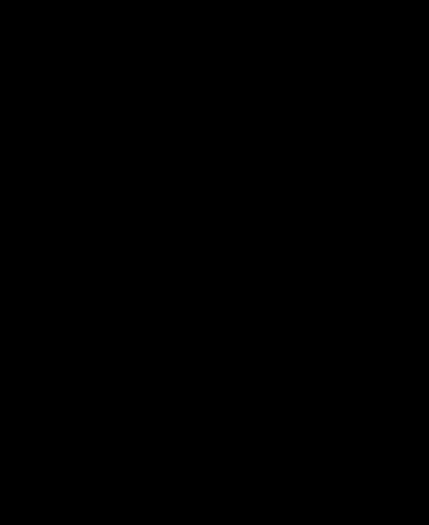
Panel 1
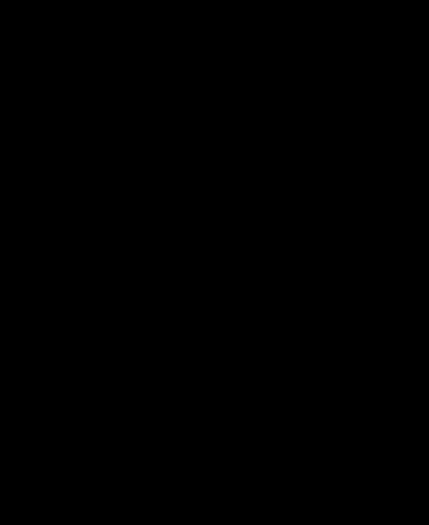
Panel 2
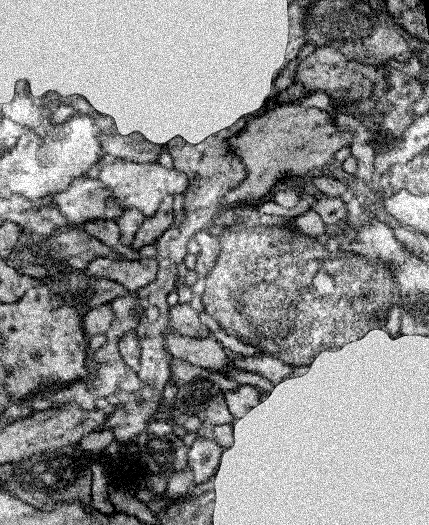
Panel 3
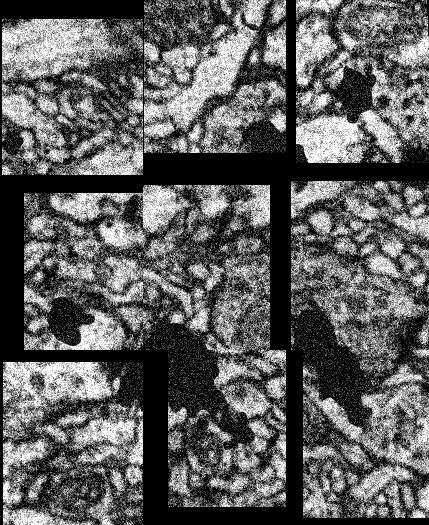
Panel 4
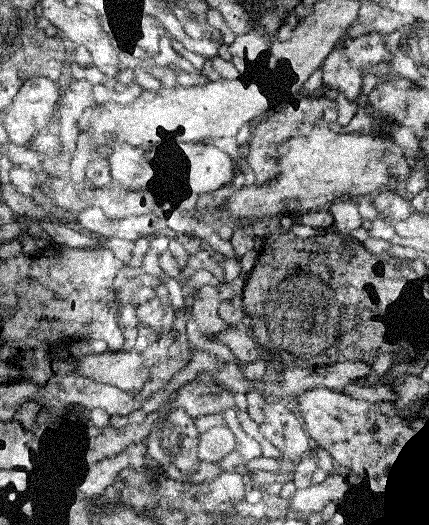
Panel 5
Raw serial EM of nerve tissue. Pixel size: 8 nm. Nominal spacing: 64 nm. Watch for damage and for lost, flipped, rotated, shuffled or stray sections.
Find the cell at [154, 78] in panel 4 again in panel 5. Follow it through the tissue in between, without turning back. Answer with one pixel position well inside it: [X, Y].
[226, 70]

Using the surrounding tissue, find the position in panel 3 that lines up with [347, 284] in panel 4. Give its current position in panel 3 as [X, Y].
[318, 262]

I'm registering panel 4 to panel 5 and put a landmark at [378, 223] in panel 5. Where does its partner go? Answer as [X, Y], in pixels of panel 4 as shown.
[350, 223]

